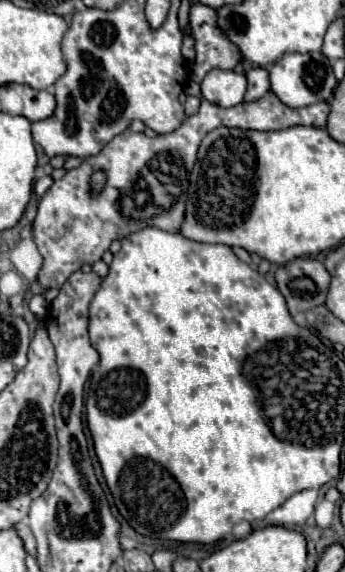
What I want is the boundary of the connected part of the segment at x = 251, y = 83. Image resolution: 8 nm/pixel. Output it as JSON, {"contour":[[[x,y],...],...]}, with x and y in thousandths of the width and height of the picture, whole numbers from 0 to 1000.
{"contour":[[[736,117],[713,128],[719,135],[719,159],[707,177],[736,177],[748,170],[759,170],[777,156],[783,156],[783,131],[765,117]]]}

